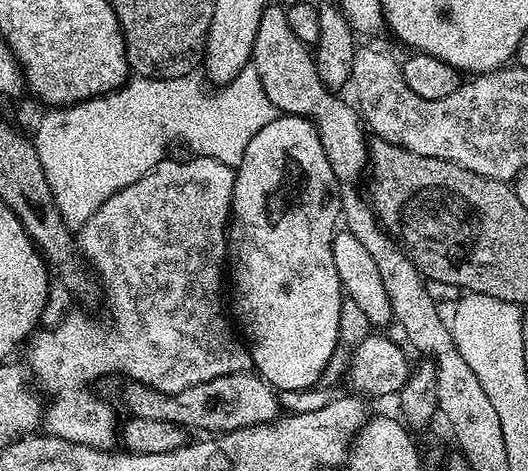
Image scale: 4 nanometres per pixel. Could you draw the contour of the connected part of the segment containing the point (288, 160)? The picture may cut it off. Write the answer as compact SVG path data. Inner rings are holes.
M278 115L263 127L263 131L251 135L251 143L247 143L247 151L243 151L243 159L236 166L233 178L227 253L231 258L233 285L237 288L236 320L239 325L241 320L240 328L247 342L252 368L274 390L312 389L318 384L328 361L338 352L343 290L335 271L331 246L341 216L341 193L335 171L331 171L316 124L308 116ZM289 165L301 172L297 193L292 193L285 182Z

